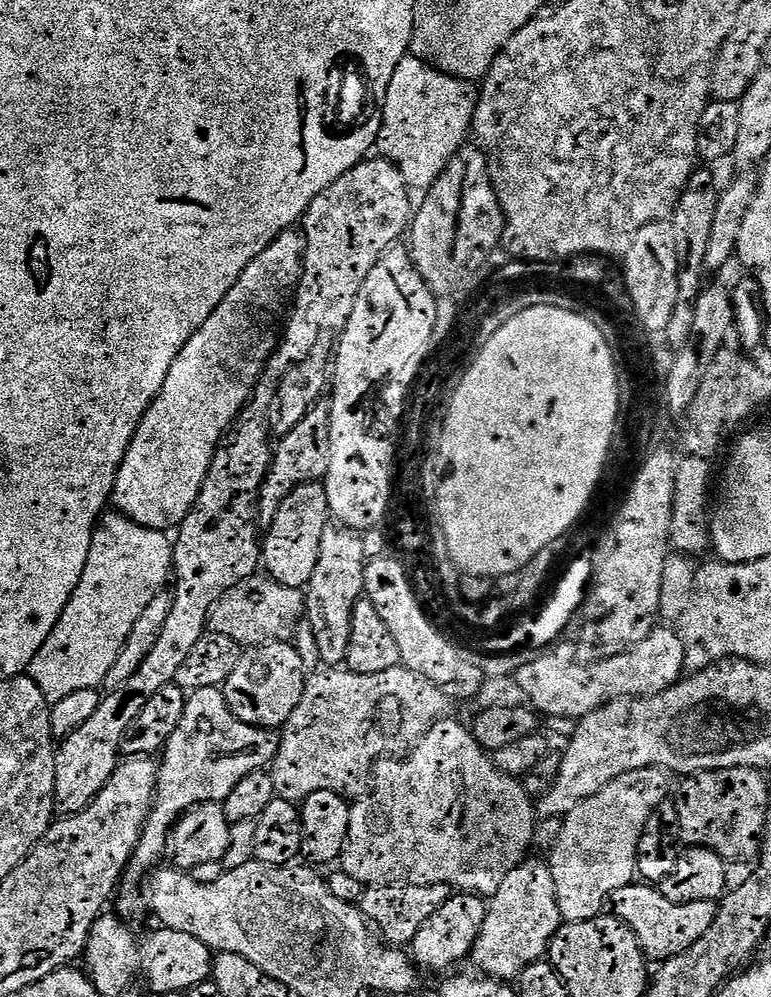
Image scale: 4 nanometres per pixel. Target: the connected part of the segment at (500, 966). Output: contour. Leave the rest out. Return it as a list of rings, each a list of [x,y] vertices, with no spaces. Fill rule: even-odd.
[[[525,859],[524,863],[517,868],[507,869],[505,876],[508,877],[501,882],[496,897],[490,900],[488,921],[484,927],[482,940],[482,948],[485,948],[482,968],[483,971],[497,978],[505,978],[504,976],[519,977],[520,973],[530,967],[531,964],[541,963],[549,955],[552,939],[555,938],[556,931],[562,926],[552,869],[545,861],[543,864],[540,860],[532,859]]]

